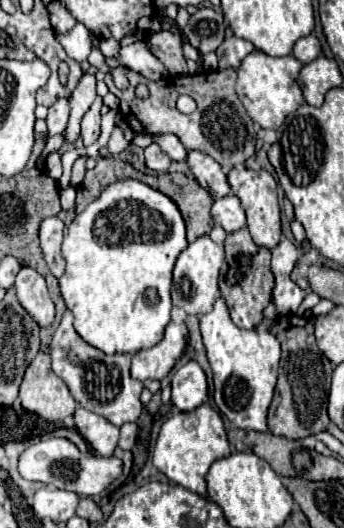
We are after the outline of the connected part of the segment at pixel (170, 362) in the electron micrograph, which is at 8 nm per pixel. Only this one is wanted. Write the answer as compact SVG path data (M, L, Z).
M169 322L163 340L151 348L143 348L133 354L131 376L135 380L161 380L175 366L183 354L187 342L187 326L183 322Z

